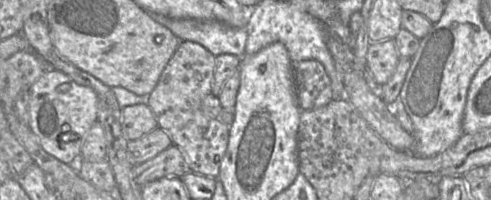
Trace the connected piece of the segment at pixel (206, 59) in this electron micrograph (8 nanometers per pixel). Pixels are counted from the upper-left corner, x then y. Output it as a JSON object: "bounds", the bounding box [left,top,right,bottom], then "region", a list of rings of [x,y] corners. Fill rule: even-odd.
{"bounds":[146,41,229,179],"region":[[[180,41],[146,104],[153,111],[158,127],[171,137],[189,166],[190,171],[218,179],[222,159],[229,141],[229,127],[218,119],[207,117],[201,108],[203,99],[211,93],[215,71],[215,56],[193,41]]]}

